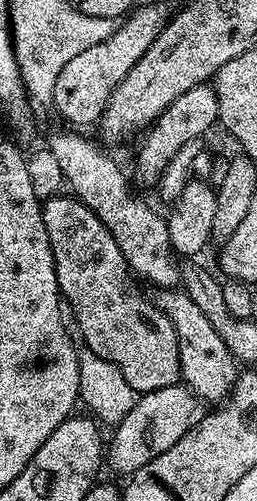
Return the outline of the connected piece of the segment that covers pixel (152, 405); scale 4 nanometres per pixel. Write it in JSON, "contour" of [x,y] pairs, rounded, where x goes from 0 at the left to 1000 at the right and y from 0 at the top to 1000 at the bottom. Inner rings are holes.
{"contour":[[[689,764],[615,780],[533,790],[529,810],[486,832],[447,842],[436,882],[412,888],[412,928],[451,944],[510,948],[584,916],[661,900],[724,860],[770,846],[786,830],[786,802],[728,768]]]}

